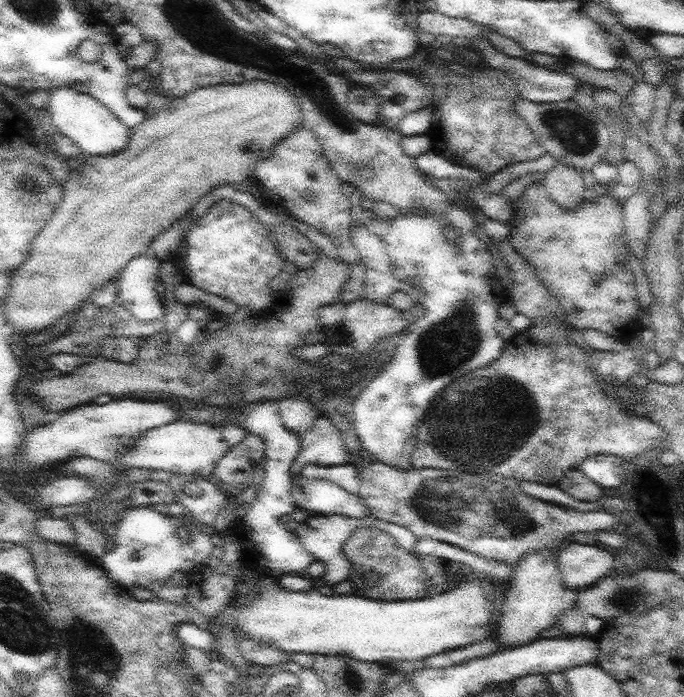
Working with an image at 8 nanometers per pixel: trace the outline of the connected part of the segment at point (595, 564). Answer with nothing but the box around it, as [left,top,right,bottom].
[557,539,614,592]

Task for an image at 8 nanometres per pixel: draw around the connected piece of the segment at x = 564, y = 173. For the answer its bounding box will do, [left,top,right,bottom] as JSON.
[542,162,587,210]

